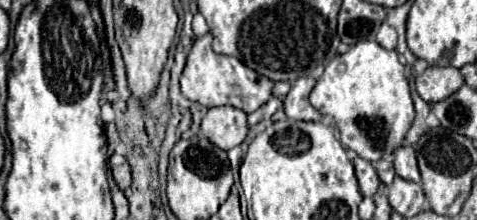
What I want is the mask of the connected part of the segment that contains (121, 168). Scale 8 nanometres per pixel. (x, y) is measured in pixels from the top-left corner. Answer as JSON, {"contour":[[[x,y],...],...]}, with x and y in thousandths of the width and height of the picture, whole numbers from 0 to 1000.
{"contour":[[[233,705],[229,750],[233,750],[233,786],[237,786],[241,832],[249,841],[254,868],[262,868],[275,841],[275,768],[270,768],[266,723],[254,705]]]}

